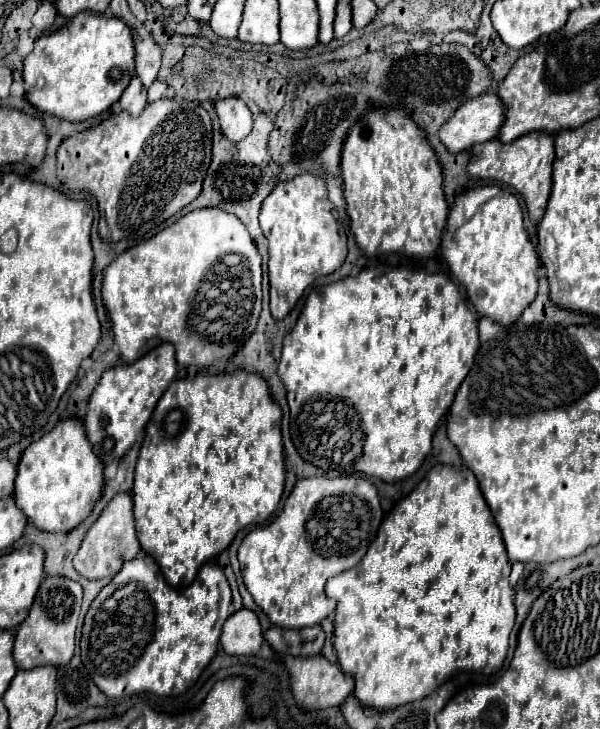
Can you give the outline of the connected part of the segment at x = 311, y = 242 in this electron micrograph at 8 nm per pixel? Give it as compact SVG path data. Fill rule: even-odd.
M312 174L276 184L262 202L260 226L270 256L270 310L276 320L282 320L316 278L332 274L342 266L346 238L338 232L338 212L328 200L326 182Z

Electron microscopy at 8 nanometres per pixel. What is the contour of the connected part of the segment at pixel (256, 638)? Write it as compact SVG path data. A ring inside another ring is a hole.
M238 610L234 612L224 628L220 644L226 654L230 656L257 655L264 644L263 630L259 619L252 610Z

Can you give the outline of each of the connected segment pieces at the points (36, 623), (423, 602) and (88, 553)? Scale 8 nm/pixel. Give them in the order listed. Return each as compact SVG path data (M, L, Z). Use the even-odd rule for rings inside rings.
M46 576L34 596L28 618L18 626L14 636L14 662L18 668L36 668L42 664L66 666L74 656L76 624L82 606L82 586L70 578Z
M434 466L424 478L424 482L414 492L410 492L382 521L380 538L376 538L370 544L362 562L356 568L330 578L326 584L326 596L338 602L336 616L334 616L334 650L338 654L338 664L342 672L354 678L354 696L366 708L372 708L376 712L386 712L386 708L398 708L402 704L428 696L430 692L434 692L434 688L440 688L456 670L476 670L484 674L492 674L500 670L506 658L506 650L508 650L508 636L510 636L514 618L516 618L514 588L508 584L510 571L511 563L508 562L508 556L506 556L502 532L498 524L494 522L494 516L482 496L482 490L478 486L474 472L470 472L466 466L462 468Z
M118 494L110 500L110 504L102 510L100 518L92 524L88 534L84 536L80 550L74 556L74 568L80 572L84 578L96 580L96 578L106 578L114 576L120 572L122 564L136 558L140 552L140 544L136 538L134 530L134 518L132 518L132 496L130 494Z

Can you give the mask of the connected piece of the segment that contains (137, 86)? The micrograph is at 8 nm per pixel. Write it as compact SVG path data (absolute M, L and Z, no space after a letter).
M134 76L128 84L128 88L124 90L124 94L120 96L120 106L122 110L130 112L132 116L138 116L138 112L142 112L142 108L146 106L146 88L140 82L138 76Z

